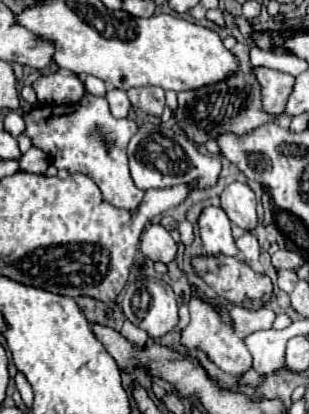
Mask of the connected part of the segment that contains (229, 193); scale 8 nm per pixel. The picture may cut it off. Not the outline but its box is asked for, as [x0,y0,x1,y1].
[220,182,258,232]

